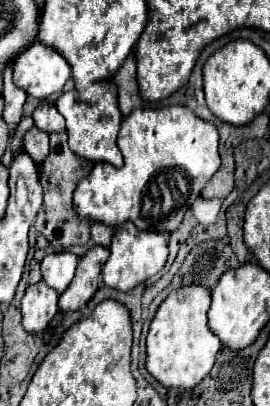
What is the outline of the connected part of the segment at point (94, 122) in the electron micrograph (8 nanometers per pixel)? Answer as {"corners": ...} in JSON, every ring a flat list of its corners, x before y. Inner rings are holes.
{"corners":[[98,81,98,85,90,85,90,89,84,89,84,91,76,91,76,89,64,91,58,97,56,107,60,115,64,115,66,119,66,133,68,133,70,149,74,153,78,153,88,161,106,161,116,167,122,165,122,153,116,145,122,113,118,109,116,89,112,81]]}

